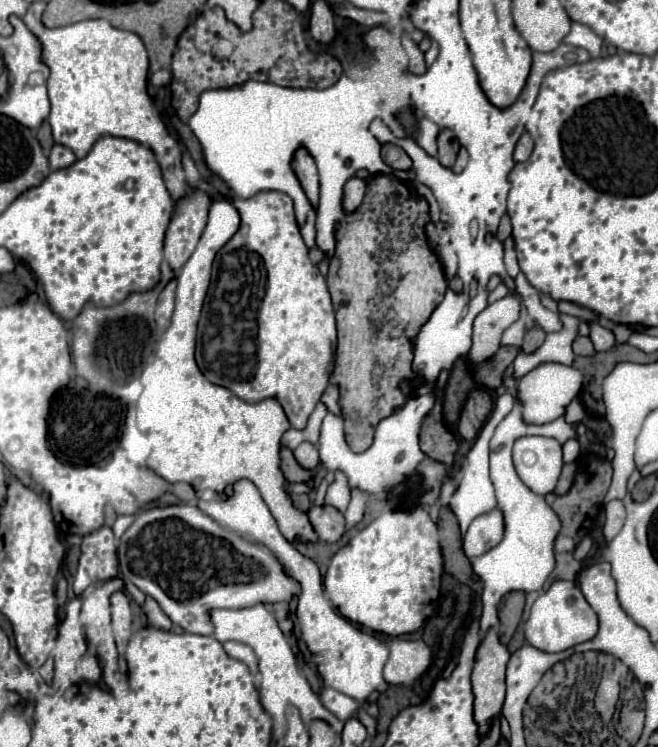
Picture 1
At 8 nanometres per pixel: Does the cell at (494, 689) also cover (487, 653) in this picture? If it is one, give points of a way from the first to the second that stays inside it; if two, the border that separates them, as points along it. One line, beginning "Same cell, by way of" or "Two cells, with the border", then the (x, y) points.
Same cell, by way of (491, 686)

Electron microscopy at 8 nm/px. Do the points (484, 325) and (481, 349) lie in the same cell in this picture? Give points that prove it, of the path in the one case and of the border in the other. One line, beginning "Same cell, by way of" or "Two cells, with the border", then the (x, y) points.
Same cell, by way of (485, 337)

